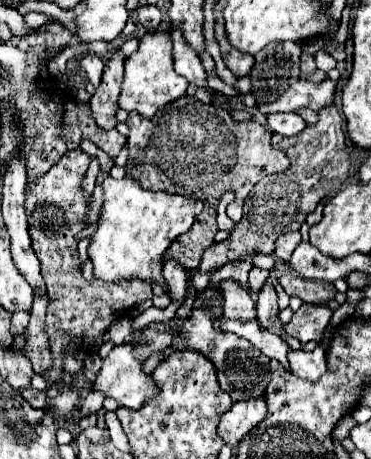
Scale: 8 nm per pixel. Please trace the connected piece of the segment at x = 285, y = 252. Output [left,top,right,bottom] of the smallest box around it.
[275,231,301,261]

